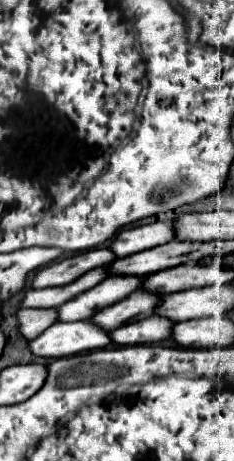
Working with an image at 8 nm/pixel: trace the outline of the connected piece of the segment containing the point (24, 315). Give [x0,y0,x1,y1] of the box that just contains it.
[17,309,57,341]

